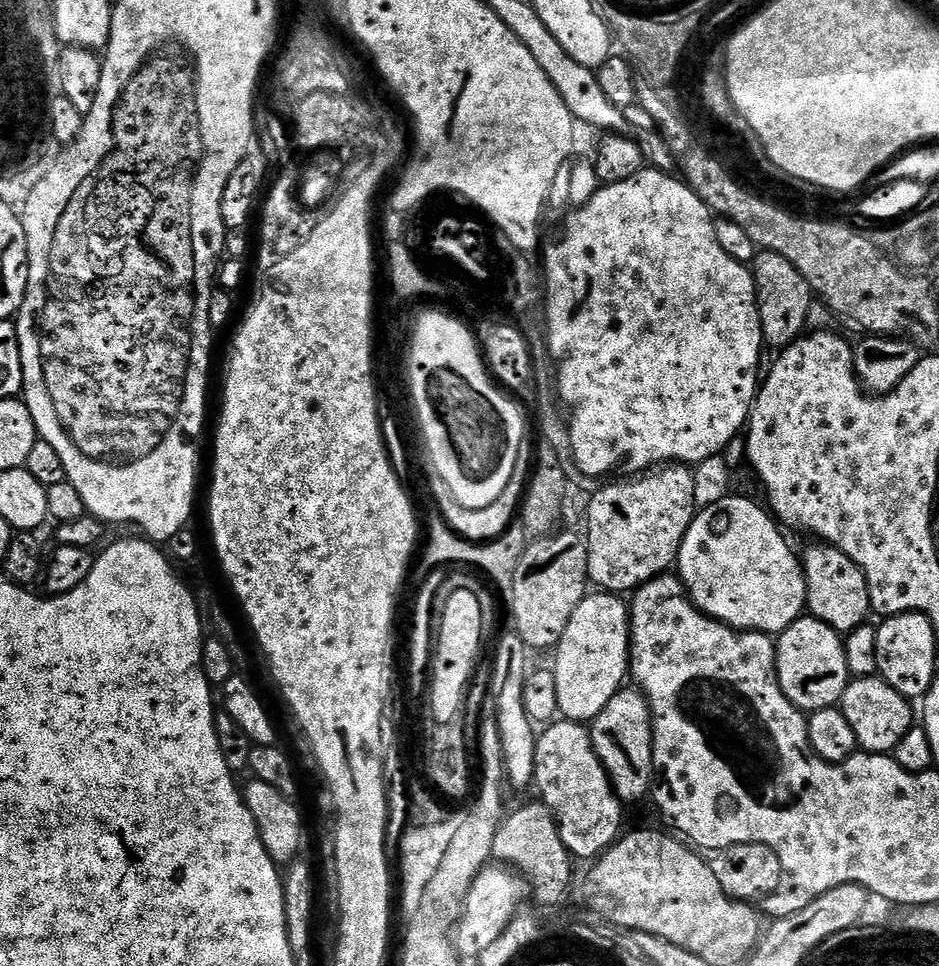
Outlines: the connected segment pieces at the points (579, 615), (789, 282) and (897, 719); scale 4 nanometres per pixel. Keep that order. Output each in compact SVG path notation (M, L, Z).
M593 591L585 595L578 610L570 614L570 622L566 622L566 630L554 649L559 715L565 720L595 720L629 679L632 621L629 605L620 600L623 599L619 595Z
M761 251L754 261L754 279L756 282L756 305L760 311L760 325L765 345L769 349L783 350L799 340L805 331L807 311L814 299L812 287L798 274L782 254Z
M876 674L861 676L849 682L838 707L844 713L846 722L850 722L850 730L854 730L857 745L866 752L895 753L898 742L902 742L902 738L906 738L908 731L914 727L913 705L908 697L898 694L894 686L890 686Z

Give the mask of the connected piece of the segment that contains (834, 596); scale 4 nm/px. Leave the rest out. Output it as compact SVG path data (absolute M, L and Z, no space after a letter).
M812 542L802 552L806 590L808 591L807 611L817 620L826 622L835 632L849 634L866 624L872 612L872 599L864 572L842 550L832 544Z

